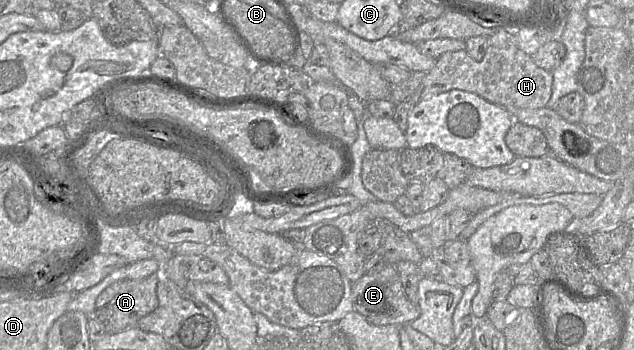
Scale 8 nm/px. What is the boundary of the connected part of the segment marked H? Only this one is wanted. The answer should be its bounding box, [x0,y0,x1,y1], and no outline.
[407,28,552,109]

